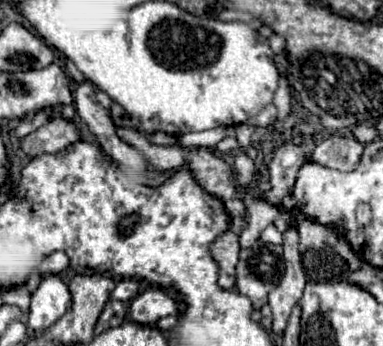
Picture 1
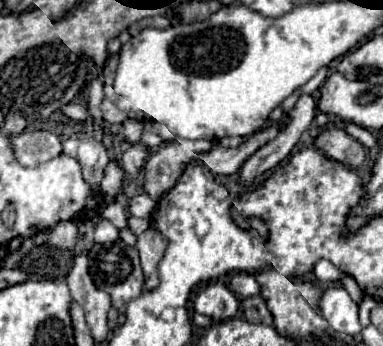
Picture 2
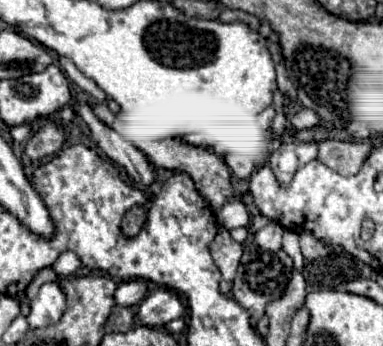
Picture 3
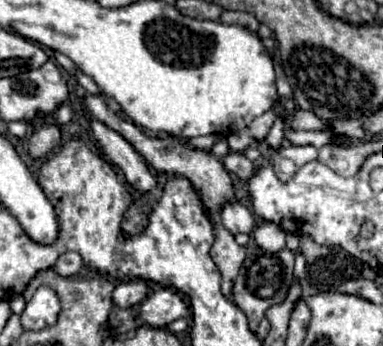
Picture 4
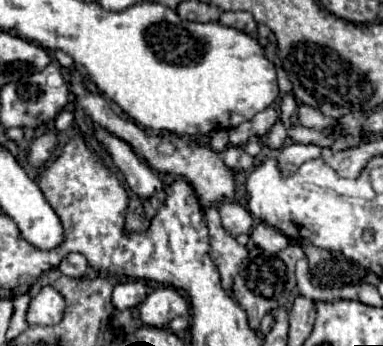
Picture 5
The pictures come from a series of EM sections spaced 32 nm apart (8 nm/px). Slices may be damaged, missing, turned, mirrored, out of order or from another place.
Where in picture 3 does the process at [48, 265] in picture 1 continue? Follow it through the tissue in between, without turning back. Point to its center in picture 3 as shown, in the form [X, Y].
[68, 263]

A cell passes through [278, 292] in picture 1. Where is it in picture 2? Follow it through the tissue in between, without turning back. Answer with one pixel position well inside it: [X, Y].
[95, 304]

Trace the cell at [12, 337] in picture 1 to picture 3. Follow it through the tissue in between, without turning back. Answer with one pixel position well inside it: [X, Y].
[20, 326]

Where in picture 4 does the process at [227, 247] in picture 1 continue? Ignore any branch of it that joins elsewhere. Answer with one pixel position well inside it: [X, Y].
[228, 256]

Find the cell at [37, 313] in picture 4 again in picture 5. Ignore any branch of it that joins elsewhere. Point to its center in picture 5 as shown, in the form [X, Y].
[47, 309]

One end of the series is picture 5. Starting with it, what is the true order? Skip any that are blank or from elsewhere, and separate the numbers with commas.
5, 4, 3, 2, 1

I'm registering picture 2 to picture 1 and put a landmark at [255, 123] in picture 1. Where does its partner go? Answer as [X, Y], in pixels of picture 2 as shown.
[120, 118]

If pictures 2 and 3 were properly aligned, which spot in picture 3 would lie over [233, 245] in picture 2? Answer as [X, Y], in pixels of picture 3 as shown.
[142, 252]

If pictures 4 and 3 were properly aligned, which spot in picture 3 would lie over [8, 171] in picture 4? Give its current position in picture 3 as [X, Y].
[7, 176]

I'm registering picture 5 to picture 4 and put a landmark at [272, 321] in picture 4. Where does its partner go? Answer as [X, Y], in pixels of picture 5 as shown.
[273, 319]

